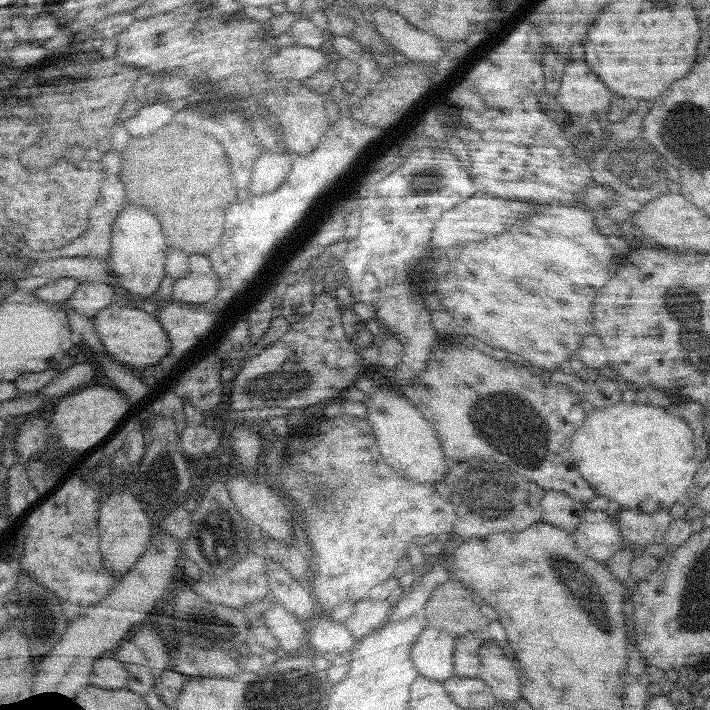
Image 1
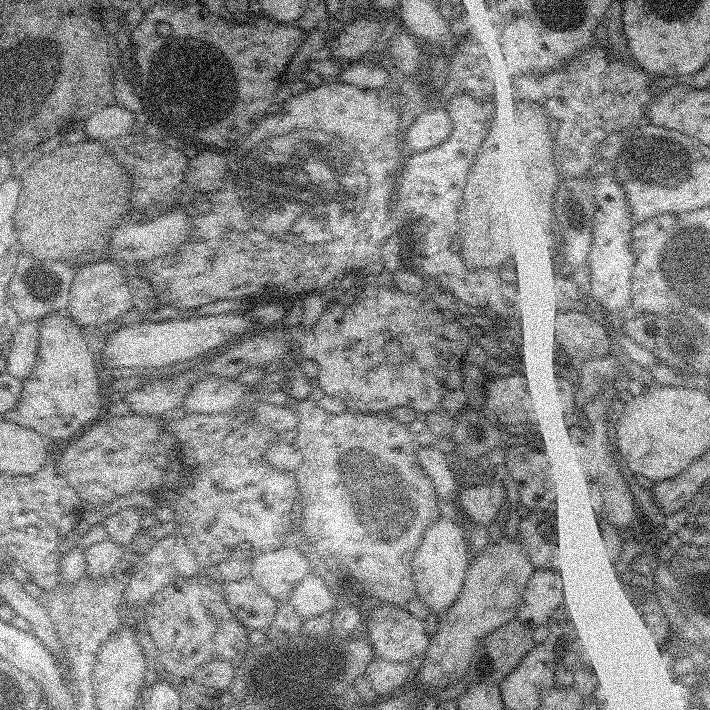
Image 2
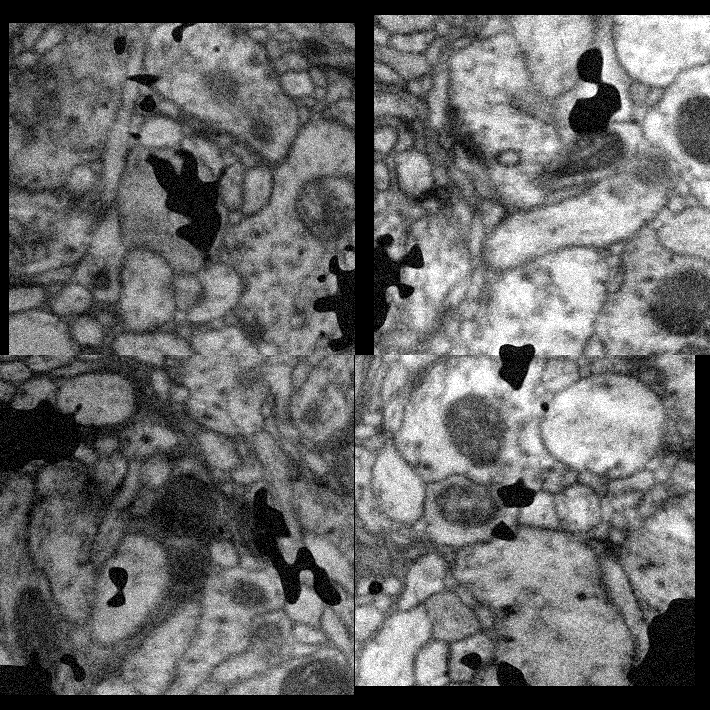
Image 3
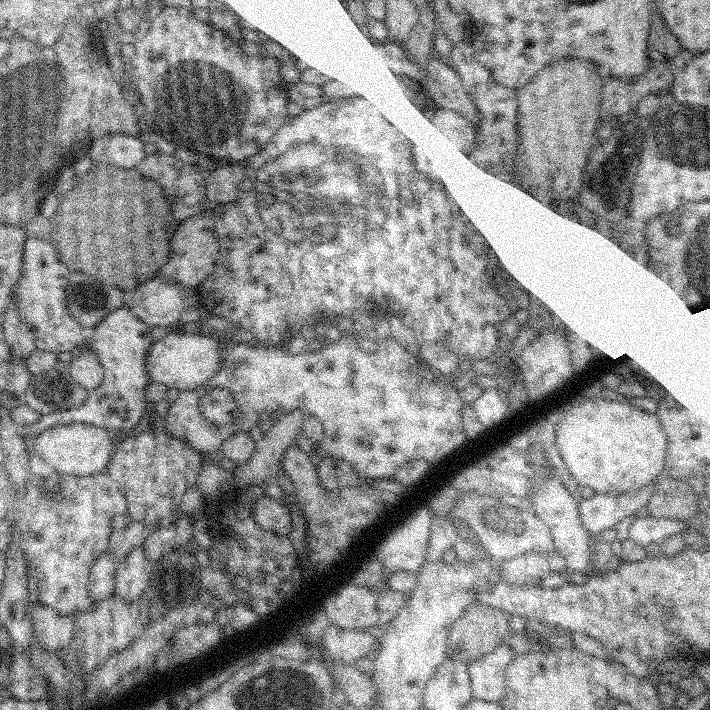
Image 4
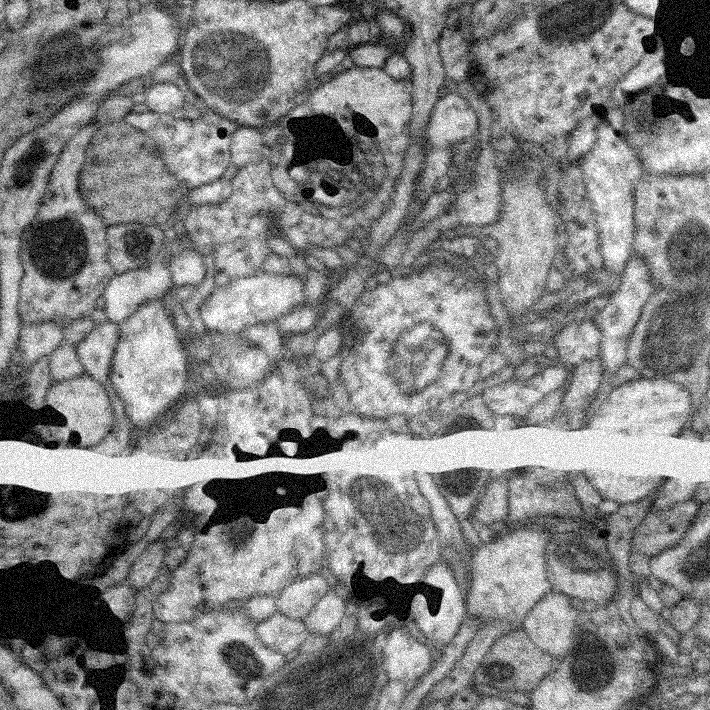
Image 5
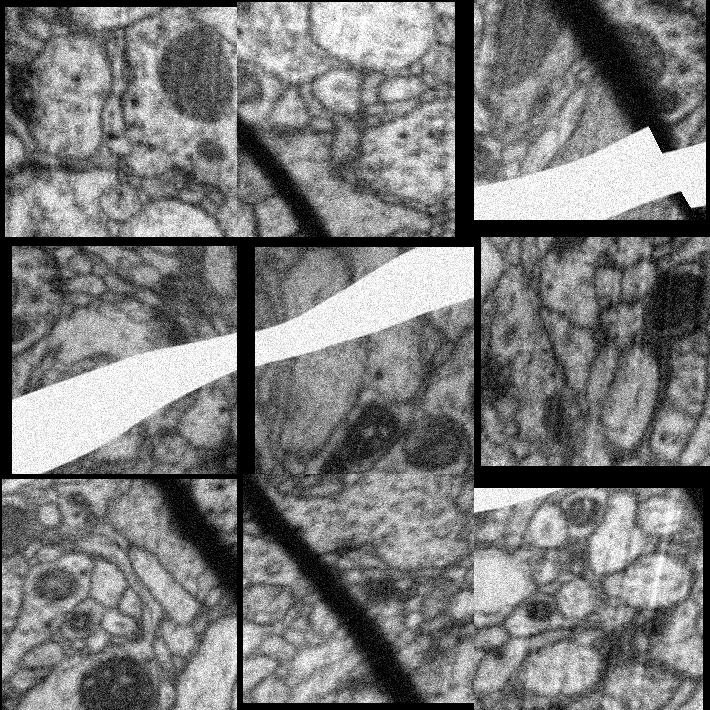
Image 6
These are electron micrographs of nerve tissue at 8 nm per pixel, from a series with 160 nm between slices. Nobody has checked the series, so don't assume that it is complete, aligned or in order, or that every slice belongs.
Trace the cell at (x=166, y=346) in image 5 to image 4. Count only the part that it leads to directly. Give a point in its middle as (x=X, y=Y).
(x=121, y=339)

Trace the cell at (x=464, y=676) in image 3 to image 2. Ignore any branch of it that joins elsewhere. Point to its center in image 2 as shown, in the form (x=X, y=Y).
(x=567, y=644)

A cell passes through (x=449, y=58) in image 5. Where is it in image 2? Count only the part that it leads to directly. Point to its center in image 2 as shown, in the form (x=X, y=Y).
(x=419, y=15)

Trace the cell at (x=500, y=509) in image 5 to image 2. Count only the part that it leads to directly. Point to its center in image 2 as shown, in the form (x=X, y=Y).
(x=481, y=505)

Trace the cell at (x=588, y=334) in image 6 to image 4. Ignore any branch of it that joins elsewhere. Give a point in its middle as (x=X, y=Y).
(x=52, y=631)

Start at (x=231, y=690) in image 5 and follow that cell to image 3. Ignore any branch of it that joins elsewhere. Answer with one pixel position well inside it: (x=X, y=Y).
(x=150, y=667)

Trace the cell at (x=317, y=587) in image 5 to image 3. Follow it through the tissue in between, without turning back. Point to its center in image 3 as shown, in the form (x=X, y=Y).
(x=306, y=605)

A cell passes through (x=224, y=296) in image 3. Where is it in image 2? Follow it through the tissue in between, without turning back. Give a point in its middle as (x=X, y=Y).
(x=140, y=240)

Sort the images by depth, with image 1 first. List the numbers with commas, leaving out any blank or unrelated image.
1, 3, 6, 4, 2, 5

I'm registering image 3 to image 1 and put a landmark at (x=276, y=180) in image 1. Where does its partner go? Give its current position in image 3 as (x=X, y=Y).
(x=268, y=190)

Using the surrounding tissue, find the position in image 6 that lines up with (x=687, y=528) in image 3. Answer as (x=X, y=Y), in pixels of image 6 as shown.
(x=443, y=121)

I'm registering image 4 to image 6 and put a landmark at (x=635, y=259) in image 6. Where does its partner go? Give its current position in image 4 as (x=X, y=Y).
(x=136, y=517)

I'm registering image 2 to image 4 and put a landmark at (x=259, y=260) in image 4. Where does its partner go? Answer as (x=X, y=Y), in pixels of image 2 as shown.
(x=240, y=251)

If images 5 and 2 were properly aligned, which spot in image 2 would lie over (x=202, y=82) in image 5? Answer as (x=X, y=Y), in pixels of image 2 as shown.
(x=162, y=103)

